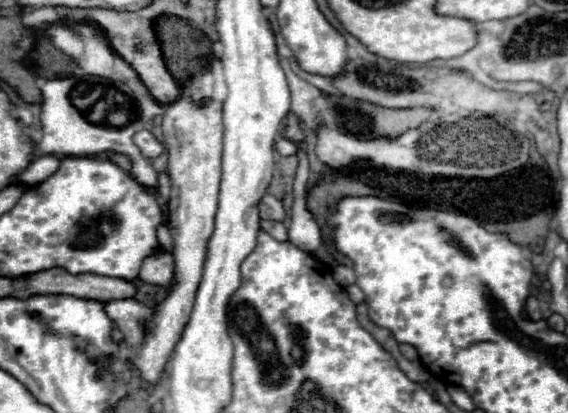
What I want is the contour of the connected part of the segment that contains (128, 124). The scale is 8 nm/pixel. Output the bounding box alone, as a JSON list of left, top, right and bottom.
[38,76,160,194]

